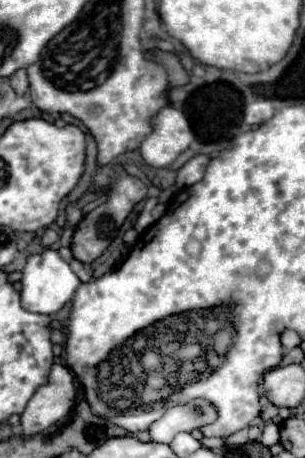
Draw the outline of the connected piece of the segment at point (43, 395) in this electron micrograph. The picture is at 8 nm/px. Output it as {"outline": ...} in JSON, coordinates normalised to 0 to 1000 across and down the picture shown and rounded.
{"outline":[[[177,795],[164,812],[164,834],[118,852],[85,895],[72,900],[72,948],[105,952],[144,943],[157,930],[216,913],[243,895],[243,886],[243,817],[216,799]]]}

